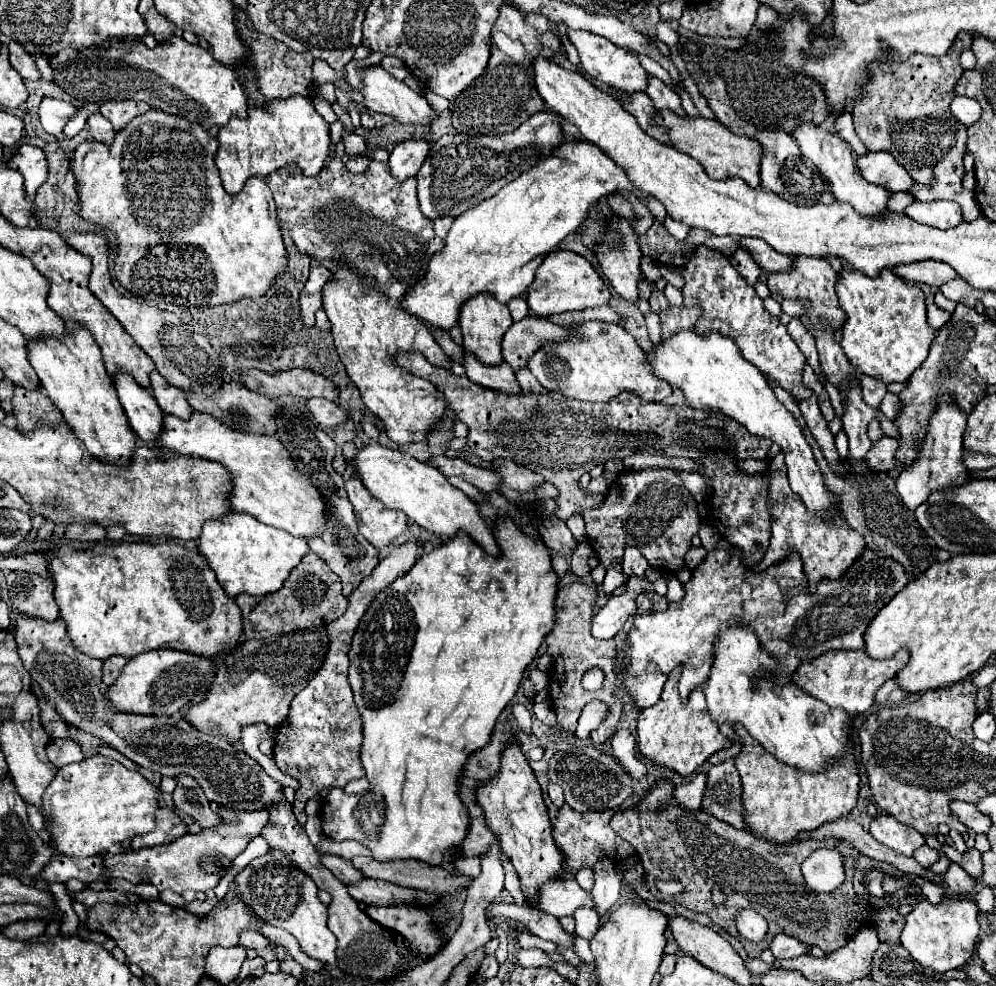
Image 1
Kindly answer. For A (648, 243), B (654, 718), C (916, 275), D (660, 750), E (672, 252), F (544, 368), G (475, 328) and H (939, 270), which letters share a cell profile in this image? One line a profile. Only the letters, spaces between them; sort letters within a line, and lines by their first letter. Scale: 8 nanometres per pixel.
A E
B D
C H
F
G

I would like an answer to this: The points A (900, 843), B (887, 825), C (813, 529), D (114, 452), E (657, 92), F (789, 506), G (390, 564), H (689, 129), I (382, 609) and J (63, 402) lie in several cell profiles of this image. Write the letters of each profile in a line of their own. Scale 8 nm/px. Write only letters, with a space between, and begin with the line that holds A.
A B
C F
D J
E
G
H
I

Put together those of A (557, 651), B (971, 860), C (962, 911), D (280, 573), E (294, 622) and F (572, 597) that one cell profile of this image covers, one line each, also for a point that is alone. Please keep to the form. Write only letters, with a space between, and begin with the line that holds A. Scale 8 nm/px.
A F
B
C
D
E

